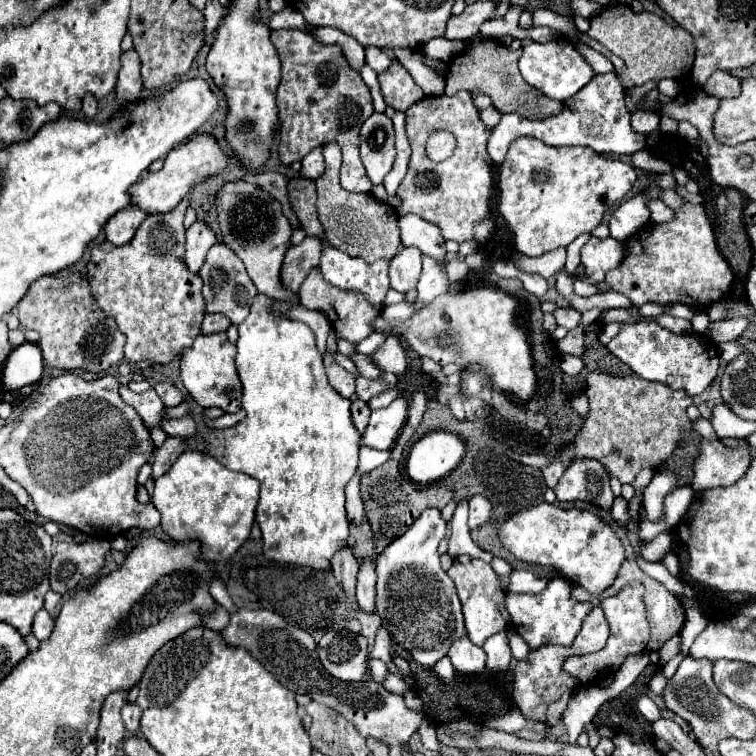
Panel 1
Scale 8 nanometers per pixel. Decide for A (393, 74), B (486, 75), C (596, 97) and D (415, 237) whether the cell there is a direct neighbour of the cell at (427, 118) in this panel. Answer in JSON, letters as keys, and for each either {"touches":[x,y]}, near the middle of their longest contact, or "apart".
{"A":{"touches":[415,103]},"B":{"touches":[457,92]},"C":{"touches":[487,149]},"D":{"touches":[426,220]}}

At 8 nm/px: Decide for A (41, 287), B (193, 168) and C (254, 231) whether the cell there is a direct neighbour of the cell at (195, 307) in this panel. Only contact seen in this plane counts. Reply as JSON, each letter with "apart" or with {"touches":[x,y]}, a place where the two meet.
{"A":{"touches":[107,313]},"B":{"touches":[170,210]},"C":"apart"}

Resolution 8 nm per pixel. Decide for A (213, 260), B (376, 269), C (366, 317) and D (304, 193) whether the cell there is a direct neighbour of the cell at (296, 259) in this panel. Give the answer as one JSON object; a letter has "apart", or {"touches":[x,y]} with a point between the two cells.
{"A":"apart","B":{"touches":[320,255]},"C":{"touches":[305,278]},"D":{"touches":[317,238]}}

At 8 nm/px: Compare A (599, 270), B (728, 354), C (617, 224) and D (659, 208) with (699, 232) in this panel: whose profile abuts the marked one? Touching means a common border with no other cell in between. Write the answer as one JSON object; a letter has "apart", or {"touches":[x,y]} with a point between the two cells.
{"A":{"touches":[619,263]},"B":"apart","C":{"touches":[633,234]},"D":{"touches":[666,221]}}

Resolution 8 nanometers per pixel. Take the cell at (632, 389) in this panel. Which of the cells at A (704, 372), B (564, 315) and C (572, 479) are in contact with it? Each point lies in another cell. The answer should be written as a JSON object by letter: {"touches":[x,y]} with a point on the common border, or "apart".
{"A":{"touches":[654,381]},"B":"apart","C":{"touches":[583,458]}}

